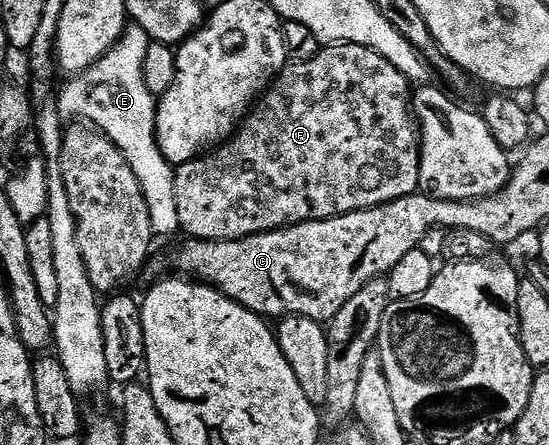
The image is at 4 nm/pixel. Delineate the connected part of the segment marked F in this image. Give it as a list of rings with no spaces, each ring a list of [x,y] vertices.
[[[334,43],[322,46],[315,57],[302,63],[286,62],[285,68],[277,72],[276,79],[254,102],[232,139],[176,168],[175,206],[179,209],[181,231],[190,239],[245,239],[248,235],[262,235],[268,231],[277,231],[280,227],[309,223],[313,219],[334,219],[337,215],[371,209],[414,194],[421,181],[421,140],[417,121],[413,118],[410,95],[410,80],[379,52],[363,45]]]

